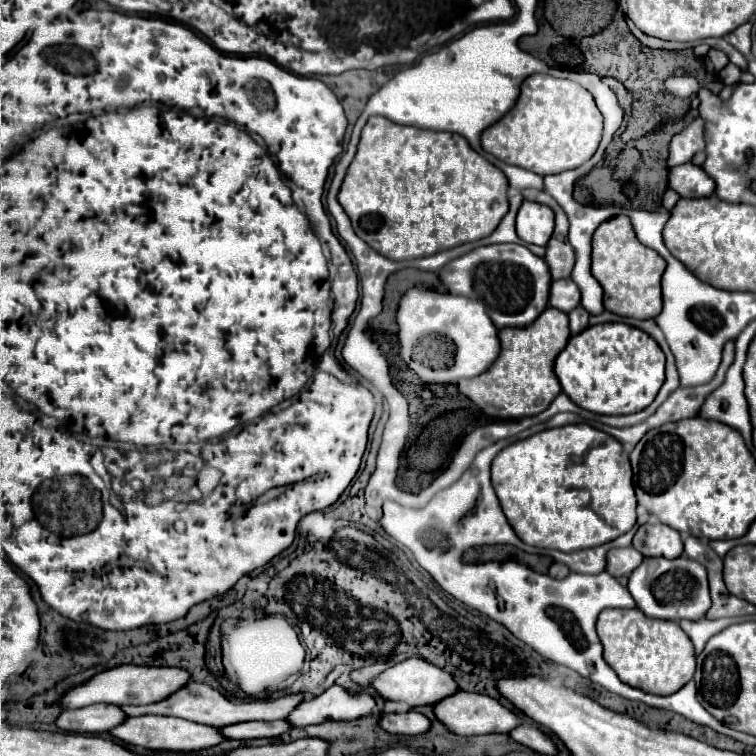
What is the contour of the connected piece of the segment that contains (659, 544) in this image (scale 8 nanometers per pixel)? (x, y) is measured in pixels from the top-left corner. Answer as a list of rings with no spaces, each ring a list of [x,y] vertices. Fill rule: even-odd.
[[[661,522],[639,526],[633,536],[633,548],[637,548],[643,556],[679,558],[683,554],[683,542],[679,532]]]

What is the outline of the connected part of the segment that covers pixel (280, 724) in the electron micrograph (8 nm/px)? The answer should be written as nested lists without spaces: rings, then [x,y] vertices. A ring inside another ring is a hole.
[[[273,720],[273,722],[241,722],[223,728],[227,738],[231,740],[249,740],[249,738],[279,738],[285,732],[293,730],[289,720]]]

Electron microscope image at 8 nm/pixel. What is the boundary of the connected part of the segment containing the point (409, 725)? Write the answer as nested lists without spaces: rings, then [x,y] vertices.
[[[415,710],[403,712],[403,714],[385,714],[381,718],[381,726],[391,734],[407,734],[407,736],[419,736],[429,732],[431,720]]]

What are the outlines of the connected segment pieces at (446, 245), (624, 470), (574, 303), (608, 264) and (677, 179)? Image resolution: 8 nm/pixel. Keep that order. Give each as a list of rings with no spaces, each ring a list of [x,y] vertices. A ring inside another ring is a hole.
[[[373,116],[361,132],[357,156],[347,170],[337,198],[351,218],[357,236],[373,250],[385,258],[413,260],[489,236],[509,212],[507,186],[505,174],[471,150],[461,134],[419,130],[415,126],[395,124],[383,116]]]
[[[567,424],[553,430],[543,430],[521,442],[513,442],[497,454],[491,468],[497,498],[517,536],[529,546],[559,552],[601,546],[629,532],[635,526],[637,500],[631,476],[633,474],[629,456],[623,446],[605,432],[595,430],[587,424]]]
[[[557,280],[551,284],[551,294],[549,294],[549,304],[557,310],[571,312],[579,306],[581,302],[581,292],[573,280]]]
[[[619,214],[607,222],[603,222],[595,234],[593,234],[593,254],[591,254],[593,262],[591,262],[591,272],[597,278],[597,282],[603,288],[603,304],[607,310],[619,314],[619,316],[631,316],[631,318],[655,318],[659,316],[661,308],[663,308],[663,296],[661,296],[661,276],[667,268],[667,262],[651,248],[643,246],[637,236],[635,230],[631,226],[631,220],[625,214]]]
[[[691,162],[671,168],[669,186],[681,198],[705,198],[715,192],[715,182],[705,174],[701,166],[695,166]]]

